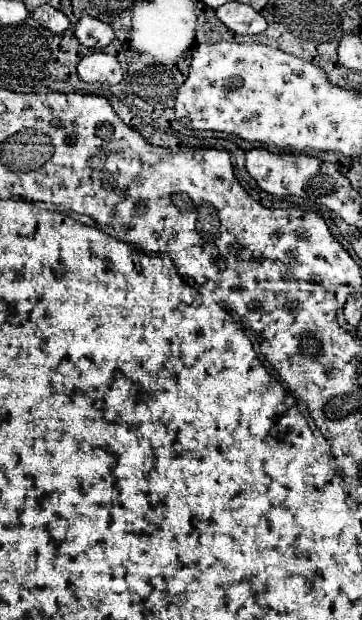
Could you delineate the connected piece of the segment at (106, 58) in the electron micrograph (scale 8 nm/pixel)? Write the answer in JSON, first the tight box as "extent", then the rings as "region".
{"extent":[78,52,122,84],"region":[[[94,52],[84,56],[78,64],[78,78],[84,82],[98,84],[118,84],[122,80],[122,68],[114,54]]]}

